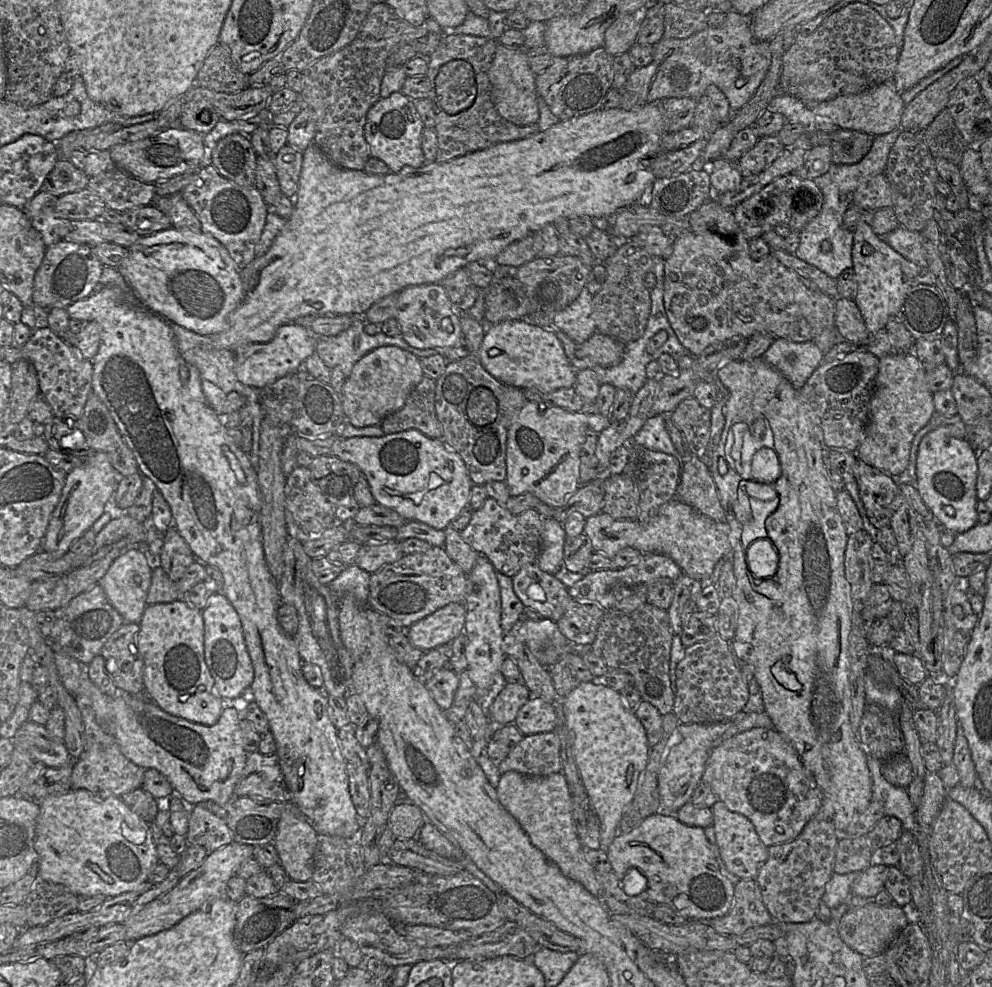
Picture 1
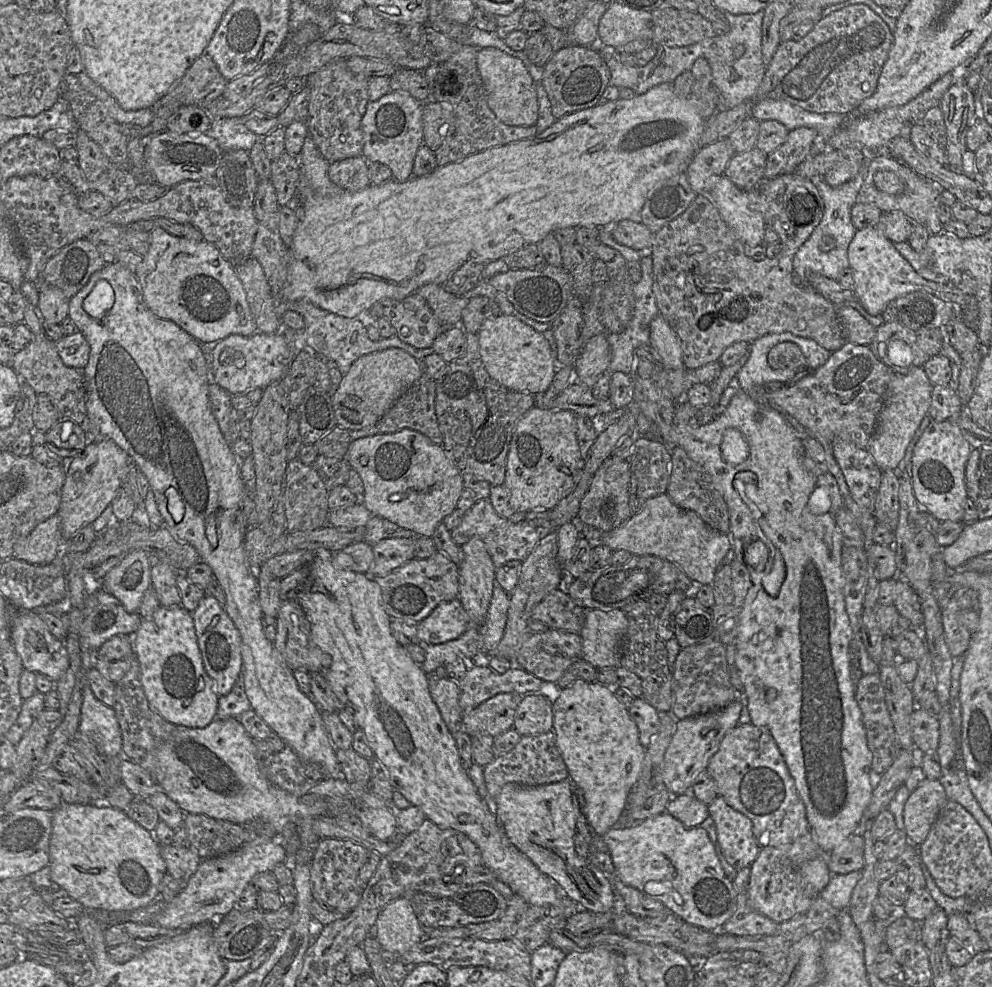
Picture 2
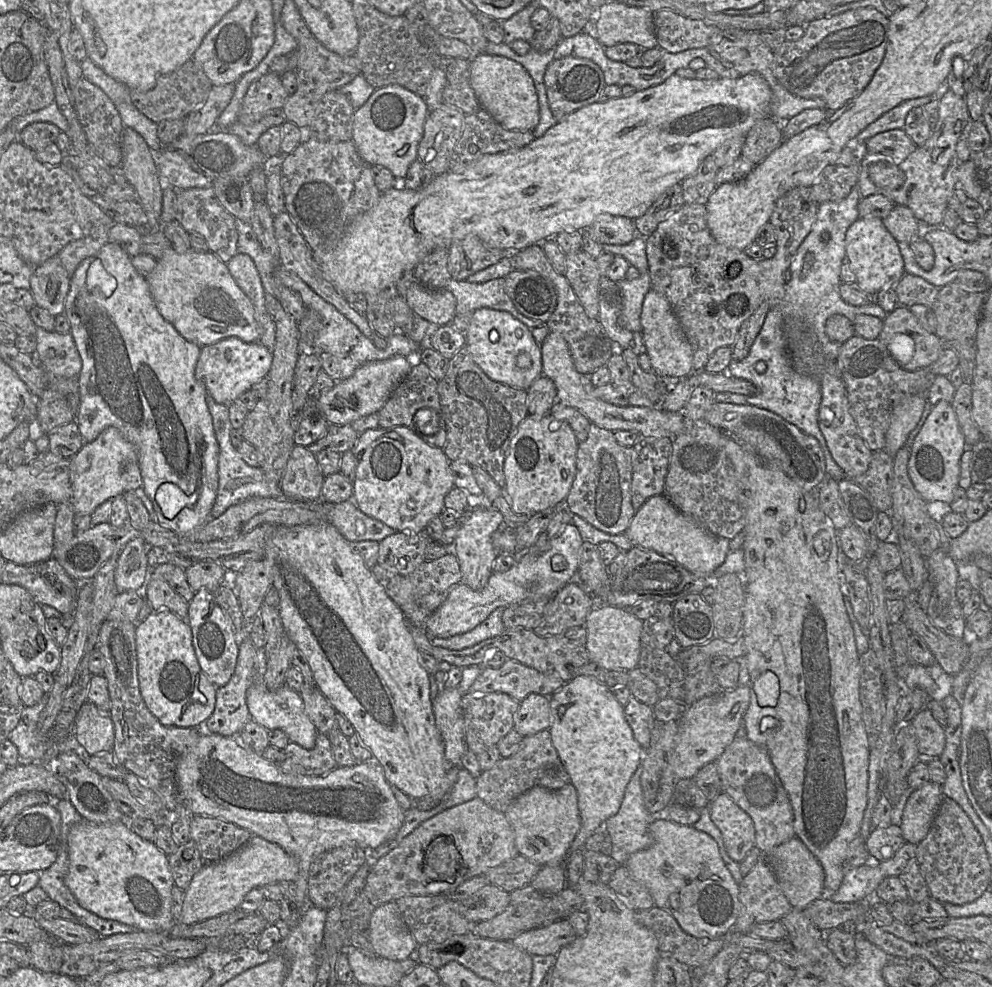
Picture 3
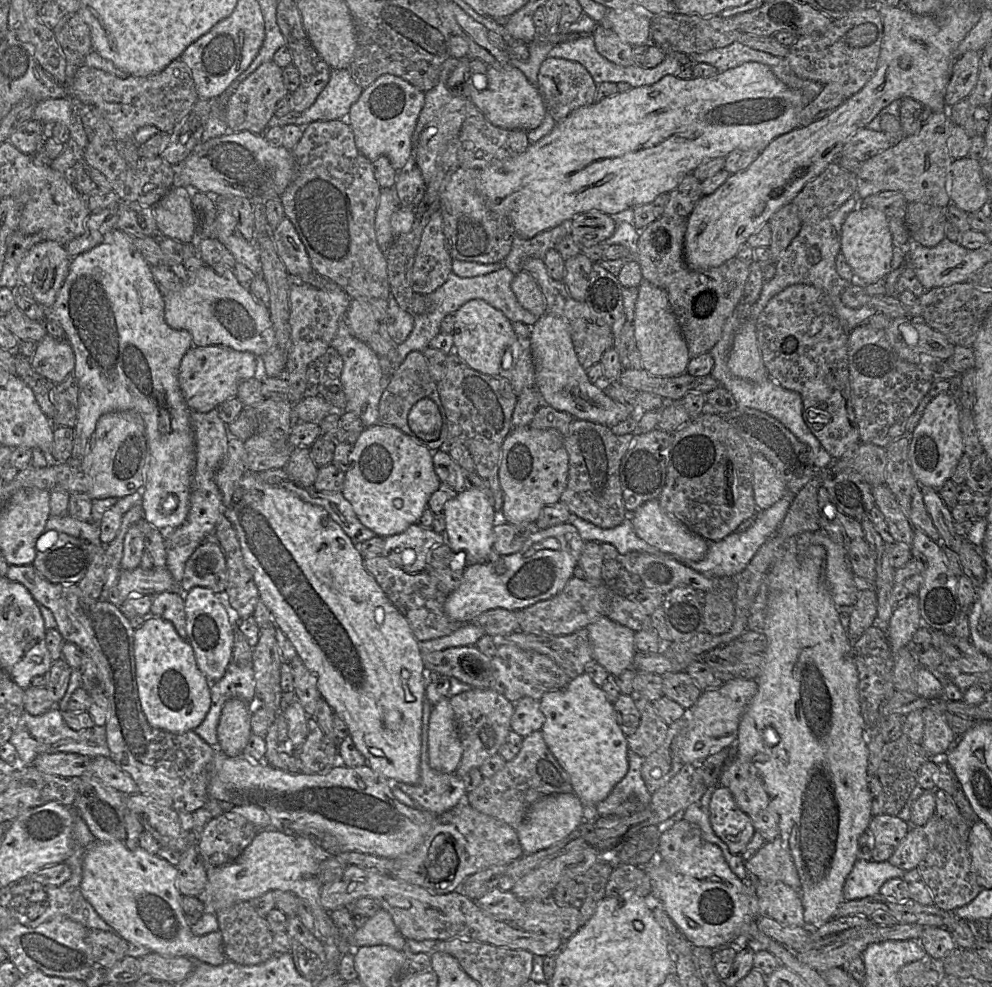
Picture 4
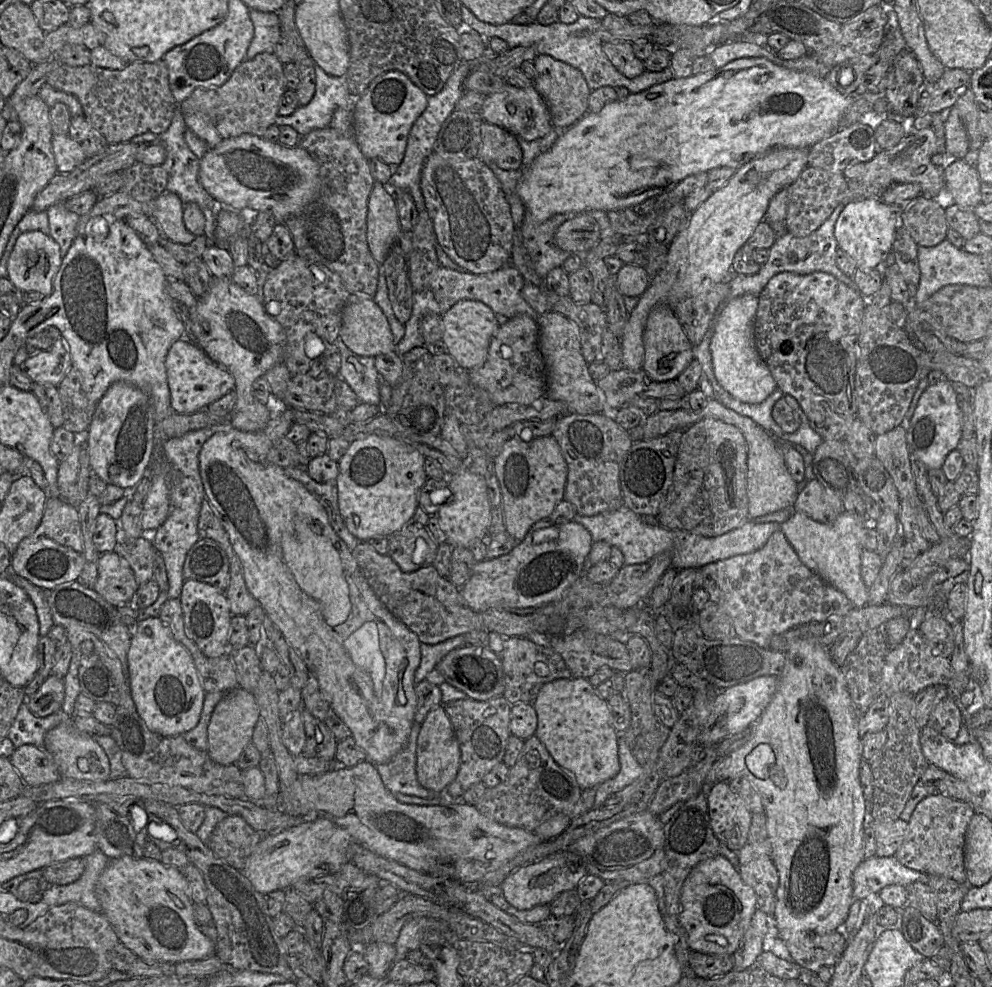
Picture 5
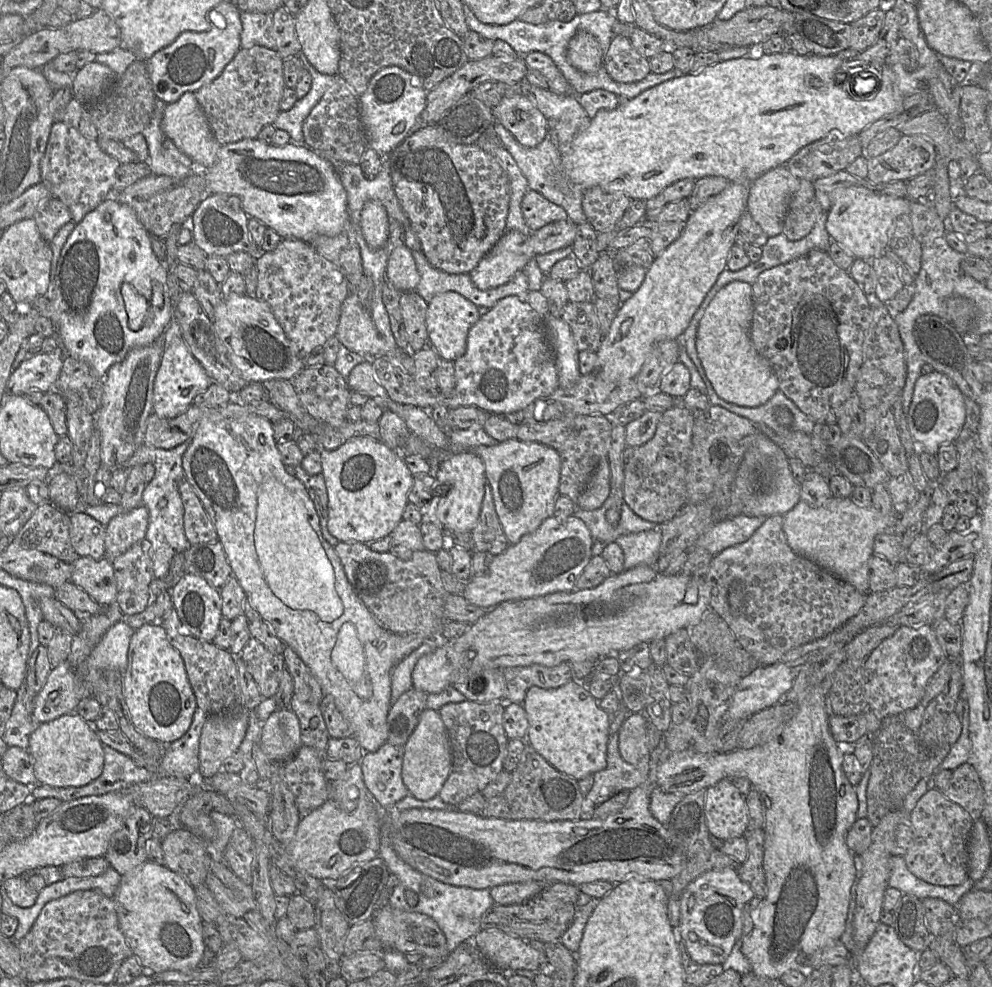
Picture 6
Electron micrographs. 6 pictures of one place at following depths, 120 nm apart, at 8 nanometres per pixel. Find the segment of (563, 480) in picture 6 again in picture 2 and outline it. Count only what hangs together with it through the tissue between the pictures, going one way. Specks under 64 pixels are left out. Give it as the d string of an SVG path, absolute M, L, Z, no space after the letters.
M612 454L598 468L590 487L580 502L579 520L602 532L609 532L623 525L632 515L630 506L630 467L628 459Z

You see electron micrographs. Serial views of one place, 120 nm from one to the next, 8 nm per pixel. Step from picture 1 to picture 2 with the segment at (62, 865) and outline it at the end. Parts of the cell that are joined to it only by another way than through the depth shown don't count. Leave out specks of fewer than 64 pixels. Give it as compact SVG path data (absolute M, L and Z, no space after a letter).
M62 802L52 812L52 830L49 841L51 880L87 910L111 912L133 911L145 908L159 898L159 885L167 872L160 855L160 843L150 832L131 820L124 811L107 804L71 804Z

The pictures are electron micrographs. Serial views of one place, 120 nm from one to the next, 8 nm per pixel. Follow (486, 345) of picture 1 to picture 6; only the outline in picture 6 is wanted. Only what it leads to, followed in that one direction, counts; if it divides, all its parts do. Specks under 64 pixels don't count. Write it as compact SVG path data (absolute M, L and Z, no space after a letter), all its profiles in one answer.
M453 291L436 294L428 302L426 312L429 345L433 346L440 358L456 361L466 352L468 333L480 317L478 306L461 294Z

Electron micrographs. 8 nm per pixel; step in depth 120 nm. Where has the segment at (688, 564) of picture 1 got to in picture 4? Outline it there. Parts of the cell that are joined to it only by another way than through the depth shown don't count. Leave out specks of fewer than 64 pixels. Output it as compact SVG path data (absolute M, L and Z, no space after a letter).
M658 499L645 502L635 512L631 513L631 518L636 534L670 557L677 560L699 561L707 553L709 541L672 518L661 508Z

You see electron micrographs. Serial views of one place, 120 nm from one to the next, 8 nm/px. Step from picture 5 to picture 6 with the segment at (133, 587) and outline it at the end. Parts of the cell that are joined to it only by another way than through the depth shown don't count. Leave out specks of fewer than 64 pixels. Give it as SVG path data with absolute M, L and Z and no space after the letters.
M78 557L73 563L70 581L102 606L116 602L117 585L112 561Z

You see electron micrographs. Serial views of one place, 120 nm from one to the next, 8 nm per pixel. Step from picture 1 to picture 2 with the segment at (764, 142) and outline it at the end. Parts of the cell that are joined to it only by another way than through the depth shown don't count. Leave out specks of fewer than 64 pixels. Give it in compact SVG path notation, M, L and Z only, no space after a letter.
M756 147L735 154L728 162L723 175L737 187L751 190L762 183L767 158L768 155Z

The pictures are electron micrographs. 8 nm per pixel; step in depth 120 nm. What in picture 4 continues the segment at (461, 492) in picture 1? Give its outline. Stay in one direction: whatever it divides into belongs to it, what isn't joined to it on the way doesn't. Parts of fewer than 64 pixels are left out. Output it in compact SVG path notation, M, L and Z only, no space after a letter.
M378 423L364 428L352 446L341 493L351 504L360 522L373 531L376 537L386 538L401 534L409 526L417 524L428 506L429 498L439 488L440 484L441 481L433 466L433 451L426 446L417 444L400 429Z

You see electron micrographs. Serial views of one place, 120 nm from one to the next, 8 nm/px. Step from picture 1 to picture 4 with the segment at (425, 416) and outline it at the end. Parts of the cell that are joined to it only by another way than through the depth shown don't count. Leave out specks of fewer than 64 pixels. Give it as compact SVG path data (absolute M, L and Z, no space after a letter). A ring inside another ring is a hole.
M412 351L399 365L395 365L395 368L389 378L388 385L384 389L379 402L379 421L381 424L394 426L400 429L402 432L410 436L417 444L426 446L433 452L440 450L448 433L447 416L440 399L437 382L435 382L431 377L426 358L422 352ZM423 398L429 398L436 403L442 418L440 435L438 439L433 441L426 441L419 438L408 425L408 414L411 408L416 402Z

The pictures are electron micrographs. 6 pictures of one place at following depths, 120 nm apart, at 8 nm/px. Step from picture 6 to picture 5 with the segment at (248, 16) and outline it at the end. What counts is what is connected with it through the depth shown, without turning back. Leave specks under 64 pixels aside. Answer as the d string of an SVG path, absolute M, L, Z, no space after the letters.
M249 9L249 16L254 27L254 35L245 59L251 60L260 53L274 53L275 45L281 36L278 12Z

